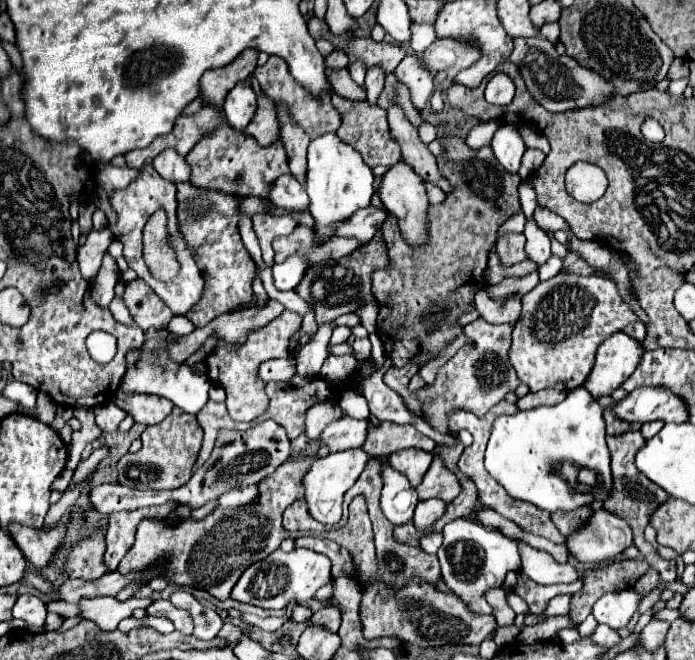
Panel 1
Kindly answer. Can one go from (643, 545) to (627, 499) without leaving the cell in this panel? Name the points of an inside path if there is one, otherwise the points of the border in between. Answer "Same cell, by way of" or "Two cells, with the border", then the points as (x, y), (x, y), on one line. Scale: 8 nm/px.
Same cell, by way of (633, 522)

